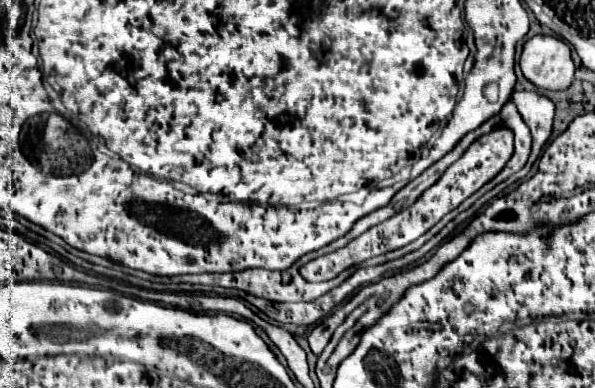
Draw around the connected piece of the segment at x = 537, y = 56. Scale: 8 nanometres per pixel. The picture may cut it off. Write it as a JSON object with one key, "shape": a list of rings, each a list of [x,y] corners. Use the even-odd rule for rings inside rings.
{"shape":[[[537,34],[529,38],[523,44],[519,66],[531,84],[545,90],[565,90],[575,76],[571,48],[555,36]]]}

